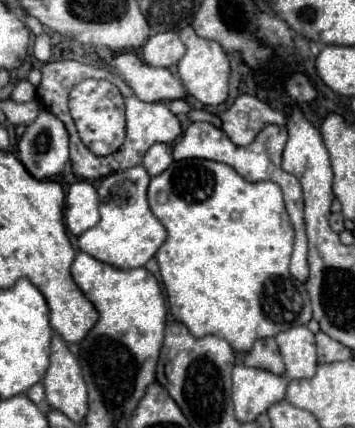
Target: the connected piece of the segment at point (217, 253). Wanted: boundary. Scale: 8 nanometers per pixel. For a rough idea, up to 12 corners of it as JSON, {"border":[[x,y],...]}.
{"border":[[151,178],[171,314],[237,352],[311,320],[275,182]]}

